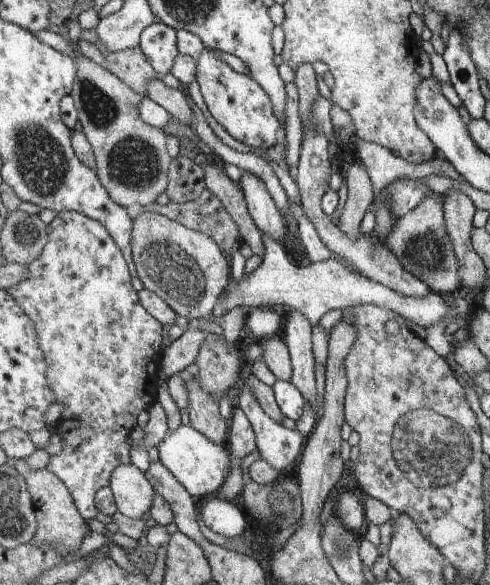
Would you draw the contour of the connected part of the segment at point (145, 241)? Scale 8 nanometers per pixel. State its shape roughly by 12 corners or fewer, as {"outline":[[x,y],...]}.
{"outline":[[156,211],[133,220],[137,273],[208,319],[230,276],[214,238]]}

